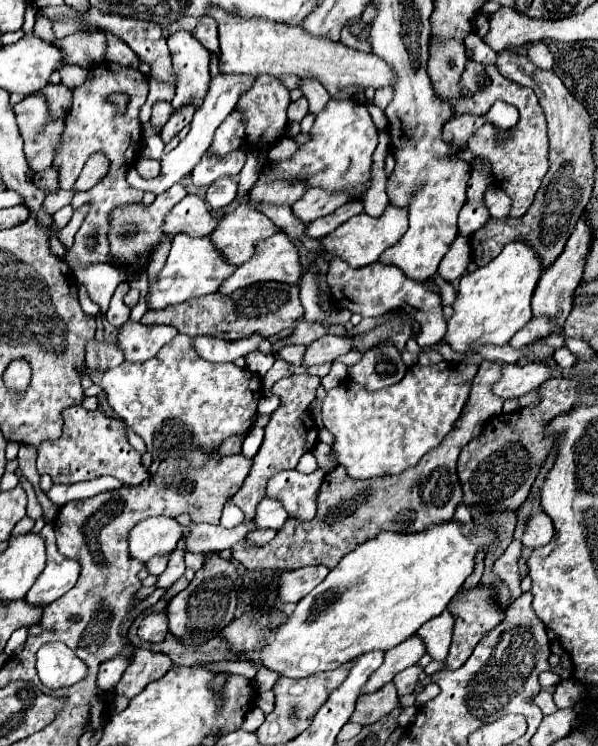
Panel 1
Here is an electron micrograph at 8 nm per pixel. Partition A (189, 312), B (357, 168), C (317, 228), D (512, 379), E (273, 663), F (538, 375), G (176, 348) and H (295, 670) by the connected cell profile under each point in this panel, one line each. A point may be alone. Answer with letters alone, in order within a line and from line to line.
A
B
C
D F
E H
G

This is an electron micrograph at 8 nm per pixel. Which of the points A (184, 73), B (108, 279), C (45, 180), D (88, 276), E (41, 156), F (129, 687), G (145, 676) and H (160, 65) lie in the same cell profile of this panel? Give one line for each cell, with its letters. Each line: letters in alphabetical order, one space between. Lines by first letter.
A
B D
C
E
F G
H

